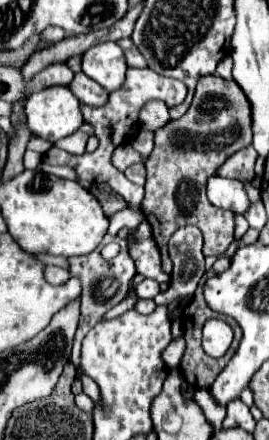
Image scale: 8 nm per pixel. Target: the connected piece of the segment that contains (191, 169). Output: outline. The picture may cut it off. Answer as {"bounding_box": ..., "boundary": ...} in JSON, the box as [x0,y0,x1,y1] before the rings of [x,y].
{"bounding_box":[142,74,252,274],"boundary":[[[208,74],[198,80],[194,100],[182,118],[170,120],[168,124],[164,124],[162,128],[158,128],[154,132],[154,150],[152,150],[150,158],[146,160],[148,176],[146,176],[146,196],[142,202],[142,212],[148,220],[148,224],[152,226],[152,236],[160,248],[160,254],[162,254],[162,270],[164,272],[168,272],[168,274],[172,272],[166,244],[170,240],[170,234],[174,234],[182,226],[192,224],[202,230],[204,256],[218,256],[230,246],[230,242],[234,240],[234,212],[214,208],[214,204],[210,204],[210,200],[206,198],[206,180],[212,174],[216,174],[216,168],[228,156],[232,156],[234,152],[238,152],[250,144],[252,144],[252,120],[248,116],[248,98],[234,80],[224,80],[216,74]]]}

